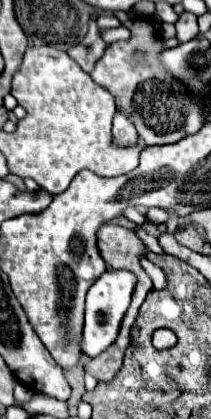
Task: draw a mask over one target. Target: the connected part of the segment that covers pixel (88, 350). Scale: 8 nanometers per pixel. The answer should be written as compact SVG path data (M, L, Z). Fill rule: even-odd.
M107 269L91 285L87 293L87 303L85 303L85 323L83 323L83 337L81 337L83 355L97 357L99 353L103 353L103 349L107 349L115 341L121 319L129 309L133 289L135 289L135 275L129 271L113 271L113 269Z

